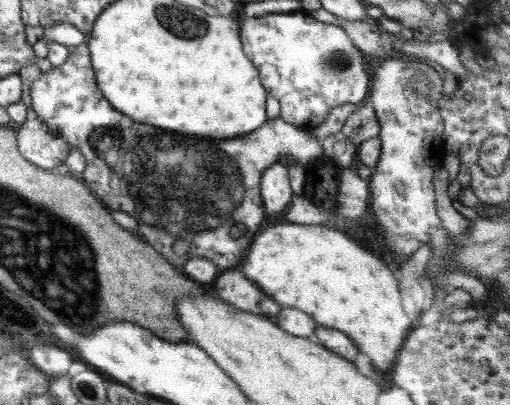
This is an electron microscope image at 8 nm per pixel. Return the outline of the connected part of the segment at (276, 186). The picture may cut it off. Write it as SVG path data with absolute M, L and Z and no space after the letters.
M279 162L267 166L261 172L259 190L264 212L279 214L283 210L286 211L293 195L286 167Z

